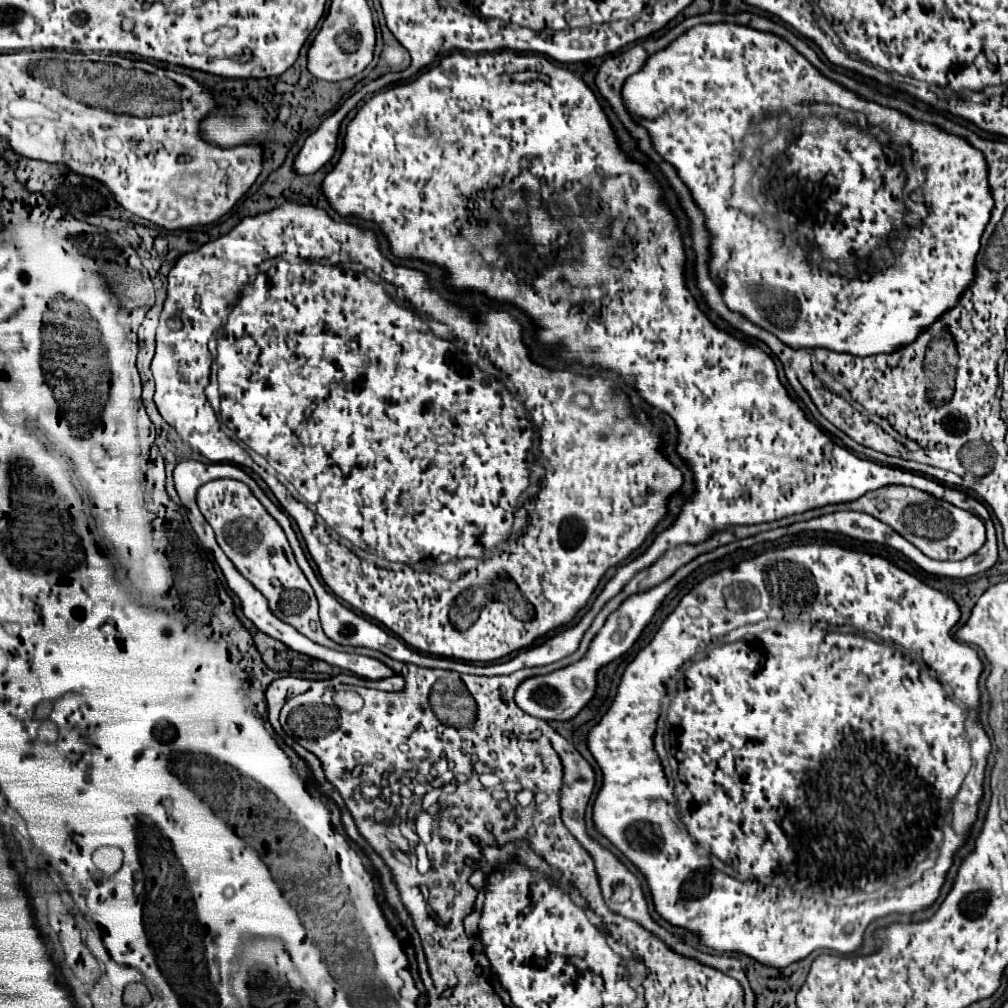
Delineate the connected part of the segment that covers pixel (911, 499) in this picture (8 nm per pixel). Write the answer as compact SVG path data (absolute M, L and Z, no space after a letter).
M887 485L877 491L865 493L861 499L853 503L839 503L835 505L835 511L863 511L889 527L893 527L901 537L905 537L909 543L913 543L921 553L925 553L929 559L937 561L961 561L973 553L979 551L979 547L985 543L985 525L983 521L963 511L943 499L937 499L925 491L905 487L905 485Z

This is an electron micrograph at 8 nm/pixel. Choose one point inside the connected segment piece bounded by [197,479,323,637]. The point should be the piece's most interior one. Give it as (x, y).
(249, 536)

